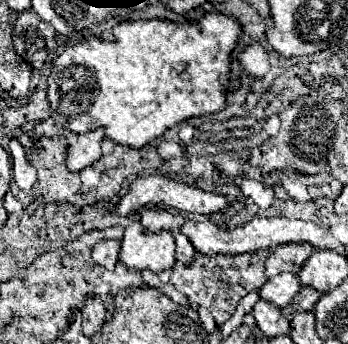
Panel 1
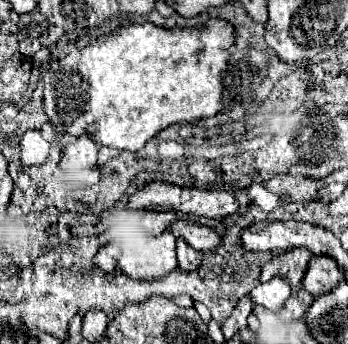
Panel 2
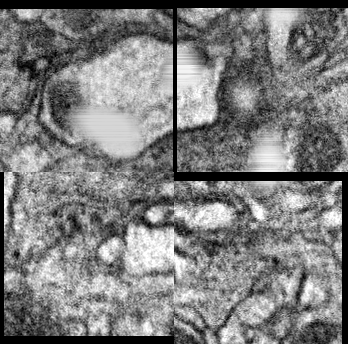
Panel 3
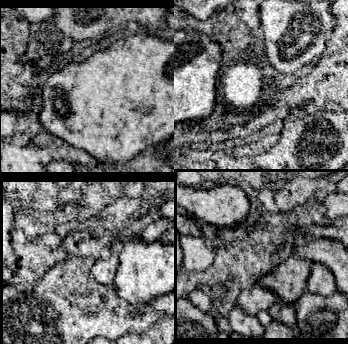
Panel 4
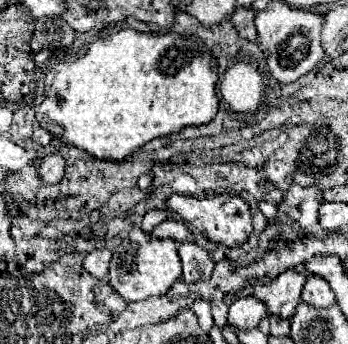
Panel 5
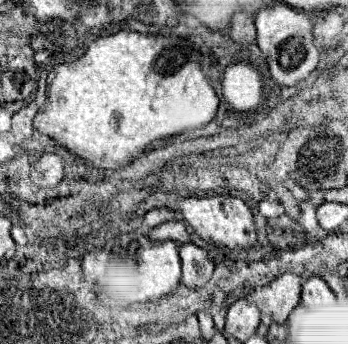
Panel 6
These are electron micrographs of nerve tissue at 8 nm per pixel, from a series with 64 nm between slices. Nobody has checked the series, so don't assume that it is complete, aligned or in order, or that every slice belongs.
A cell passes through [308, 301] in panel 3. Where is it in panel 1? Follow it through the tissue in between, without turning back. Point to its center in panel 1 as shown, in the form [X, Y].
[325, 271]

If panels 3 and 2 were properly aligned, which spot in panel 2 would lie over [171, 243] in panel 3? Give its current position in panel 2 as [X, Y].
[167, 251]

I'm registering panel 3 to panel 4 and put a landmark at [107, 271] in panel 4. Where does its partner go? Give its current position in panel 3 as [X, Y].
[109, 253]

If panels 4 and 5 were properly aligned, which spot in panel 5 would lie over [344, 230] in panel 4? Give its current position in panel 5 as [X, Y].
[342, 237]

